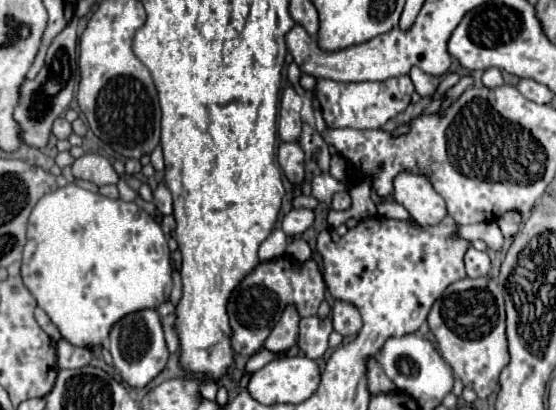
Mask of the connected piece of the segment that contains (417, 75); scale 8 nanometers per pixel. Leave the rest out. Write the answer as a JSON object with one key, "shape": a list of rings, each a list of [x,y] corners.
{"shape":[[[414,67],[414,69],[410,71],[410,79],[412,79],[416,91],[418,91],[422,97],[430,97],[430,95],[436,91],[438,83],[440,83],[438,77],[430,77],[430,75],[422,73],[422,69],[418,69],[418,67]]]}

